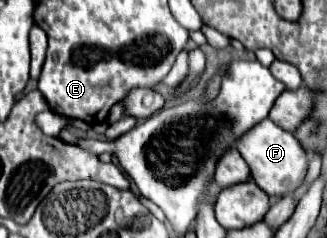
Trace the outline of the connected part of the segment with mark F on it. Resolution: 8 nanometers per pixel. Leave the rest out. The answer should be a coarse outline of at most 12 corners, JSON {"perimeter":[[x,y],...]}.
{"perimeter":[[269,118],[237,142],[269,196],[305,180],[307,152]]}

